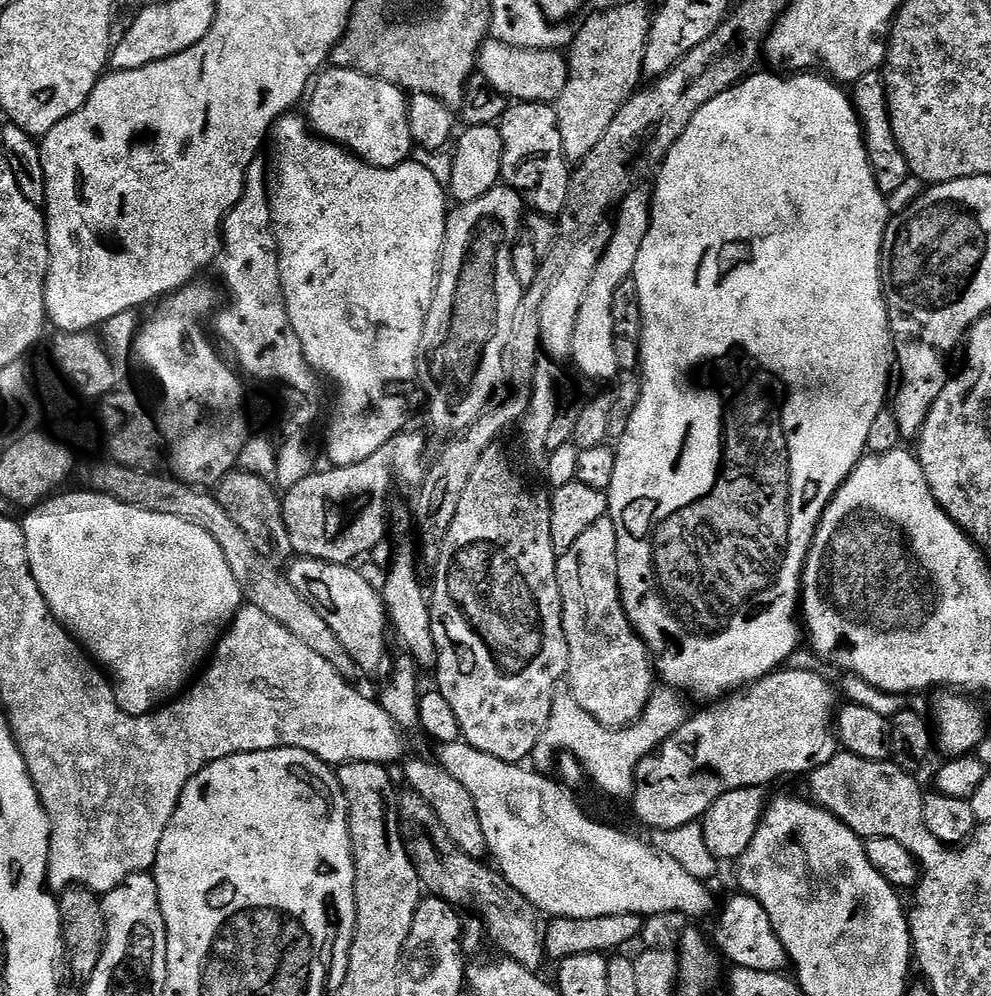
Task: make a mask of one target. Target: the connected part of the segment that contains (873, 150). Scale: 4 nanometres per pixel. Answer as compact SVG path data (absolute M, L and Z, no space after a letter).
M879 71L862 74L862 78L851 81L850 99L856 107L856 116L860 119L860 129L864 131L864 145L872 163L872 171L876 174L878 190L885 198L892 198L895 192L900 192L910 181L906 154L898 146L898 138L894 136L894 126L890 120L888 91L884 85L884 77Z

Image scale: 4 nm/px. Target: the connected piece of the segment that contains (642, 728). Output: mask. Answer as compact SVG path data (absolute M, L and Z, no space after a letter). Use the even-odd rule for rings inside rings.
M657 687L653 691L652 697L648 699L646 710L637 718L635 726L610 728L610 734L604 734L604 732L596 732L596 730L600 730L600 725L597 728L588 726L596 719L590 714L586 714L586 710L582 710L582 706L578 706L578 702L572 697L571 692L557 691L554 706L550 710L550 722L546 722L546 731L542 734L542 738L538 738L538 746L534 753L535 771L547 773L548 767L551 764L553 767L557 757L567 754L575 758L581 768L586 767L587 764L594 764L594 768L584 770L585 777L591 781L594 788L605 792L608 796L613 796L616 800L627 801L636 784L636 768L642 762L642 758L659 750L666 742L666 738L670 738L670 734L674 734L687 722L690 709L683 699L687 700L675 688ZM582 730L594 730L594 732L583 732ZM600 762L606 764L606 772L600 772L596 768L596 764L600 764ZM600 774L604 774L604 778L600 778Z

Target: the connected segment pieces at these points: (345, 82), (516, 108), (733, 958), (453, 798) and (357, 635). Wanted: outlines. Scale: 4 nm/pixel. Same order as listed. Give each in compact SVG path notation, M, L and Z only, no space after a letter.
M332 66L321 71L311 85L306 100L306 123L319 139L331 140L341 148L347 148L357 160L370 166L391 170L409 163L411 156L408 155L414 152L408 102L409 97L397 84Z
M513 103L505 107L498 127L504 143L501 160L503 183L518 192L533 213L559 217L562 206L566 206L572 172L562 150L562 134L558 130L555 107L552 104Z
M736 894L736 897L721 910L720 921L716 924L714 944L719 955L725 961L728 959L729 965L738 968L783 973L784 967L787 969L790 964L788 951L782 946L770 918L762 910L760 903L747 894Z
M435 759L432 760L412 760L404 768L404 776L408 779L407 787L416 792L426 802L430 802L430 810L438 814L438 822L446 826L446 834L454 838L458 850L462 854L470 854L470 858L484 860L489 855L486 834L482 831L482 818L478 818L478 806L474 806L474 798L470 798L470 790L454 778Z
M297 555L288 566L286 575L290 586L294 586L294 590L298 590L298 594L326 618L326 626L330 626L342 646L346 646L357 669L363 675L365 672L373 676L377 682L383 681L392 670L394 656L388 653L390 619L381 589L377 585L375 588L351 563L335 564Z

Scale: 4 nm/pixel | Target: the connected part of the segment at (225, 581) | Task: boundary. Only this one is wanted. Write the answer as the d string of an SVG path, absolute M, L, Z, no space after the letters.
M68 491L49 496L43 504L37 504L25 515L28 517L23 517L26 554L30 570L34 574L34 582L38 582L38 590L42 590L42 598L46 598L46 606L50 606L52 617L71 636L76 637L101 669L106 670L118 706L131 716L147 716L148 713L155 712L157 708L177 699L189 687L201 665L211 657L221 636L242 607L238 581L234 579L234 570L230 570L230 562L226 562L226 554L222 554L222 546L218 546L218 542L214 542L214 538L210 538L210 534L206 534L202 526L194 526L194 522L174 518L174 514L154 514L150 510L138 510L138 506L126 506L126 502L118 502L100 492Z

